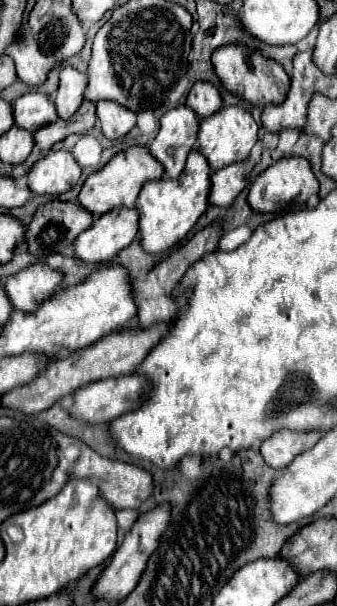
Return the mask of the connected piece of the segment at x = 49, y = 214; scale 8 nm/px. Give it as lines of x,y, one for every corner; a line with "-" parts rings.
50,201
38,207
26,233
26,249
36,257
62,253
74,239
86,231
94,215
70,201

